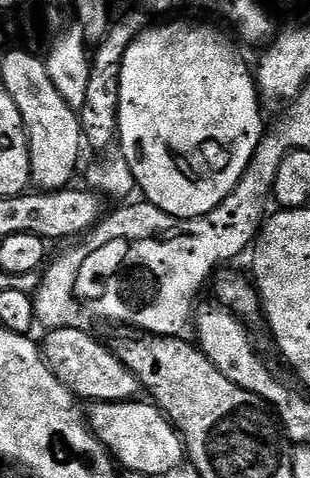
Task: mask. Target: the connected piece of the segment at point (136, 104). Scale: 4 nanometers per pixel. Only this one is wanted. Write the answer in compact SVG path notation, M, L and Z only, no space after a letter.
M172 21L169 25L145 28L137 34L121 61L118 153L126 159L130 171L134 171L136 188L141 194L144 192L143 200L177 219L201 217L214 211L214 207L218 207L218 203L229 197L234 187L240 184L255 149L262 145L260 136L264 133L264 117L260 114L260 105L262 106L262 98L256 88L253 70L244 62L243 55L228 42L227 35L219 33L214 26L195 25L192 21Z

